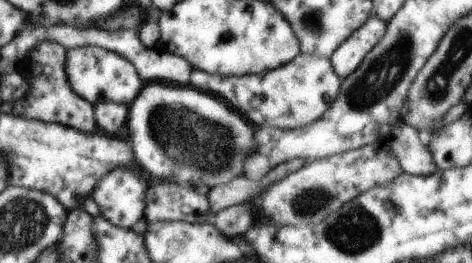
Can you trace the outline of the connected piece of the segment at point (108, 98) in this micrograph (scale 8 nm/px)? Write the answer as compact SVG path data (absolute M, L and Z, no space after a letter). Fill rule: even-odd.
M98 46L67 49L65 64L71 87L81 97L92 100L92 104L107 102L130 106L145 84L135 65L130 64L121 53L104 50Z

